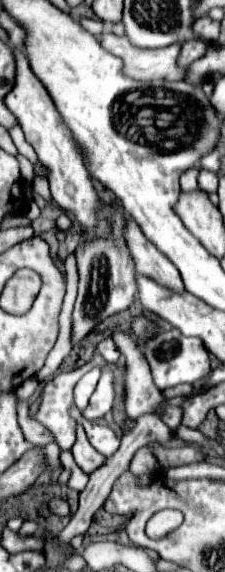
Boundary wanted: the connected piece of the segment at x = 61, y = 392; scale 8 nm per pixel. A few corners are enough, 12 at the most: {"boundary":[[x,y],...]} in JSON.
{"boundary":[[93,359],[55,375],[43,389],[35,415],[57,445],[75,439],[77,421],[69,415],[73,389],[91,369],[107,369]]}

